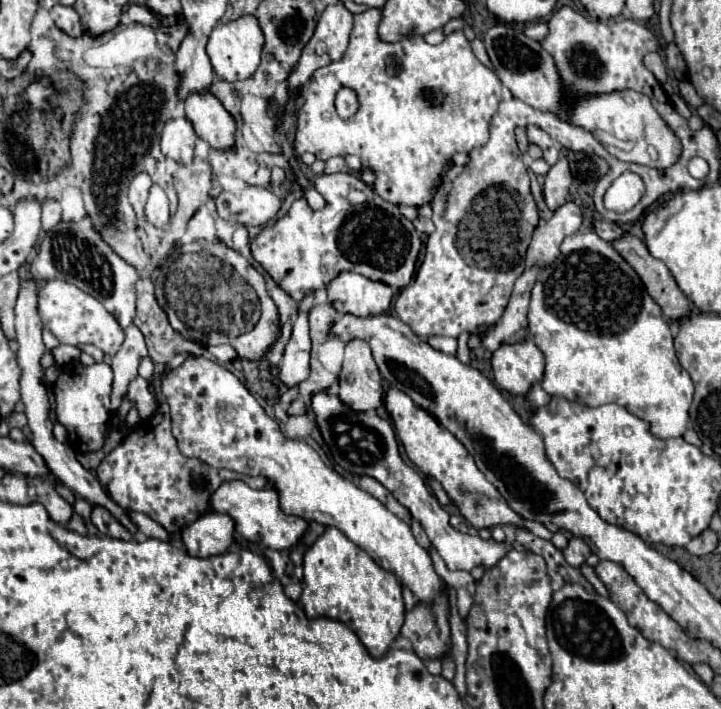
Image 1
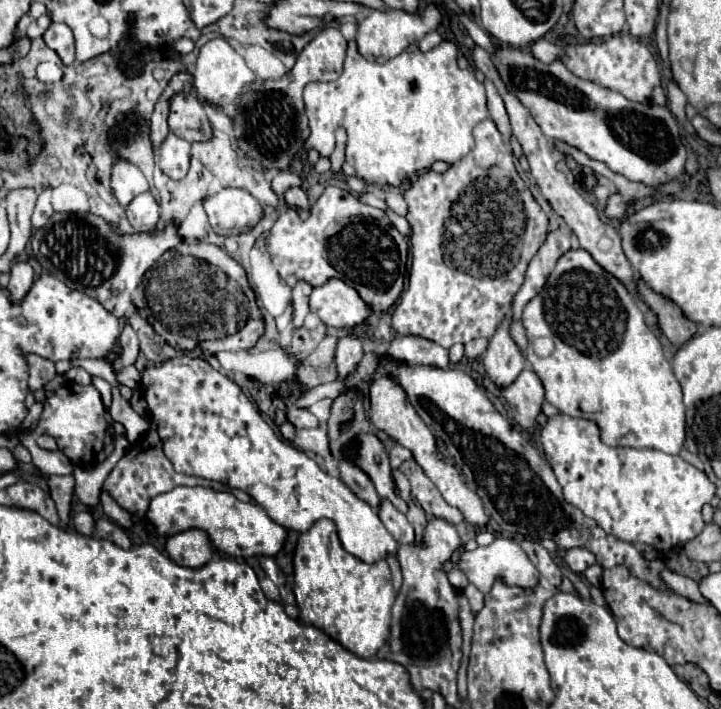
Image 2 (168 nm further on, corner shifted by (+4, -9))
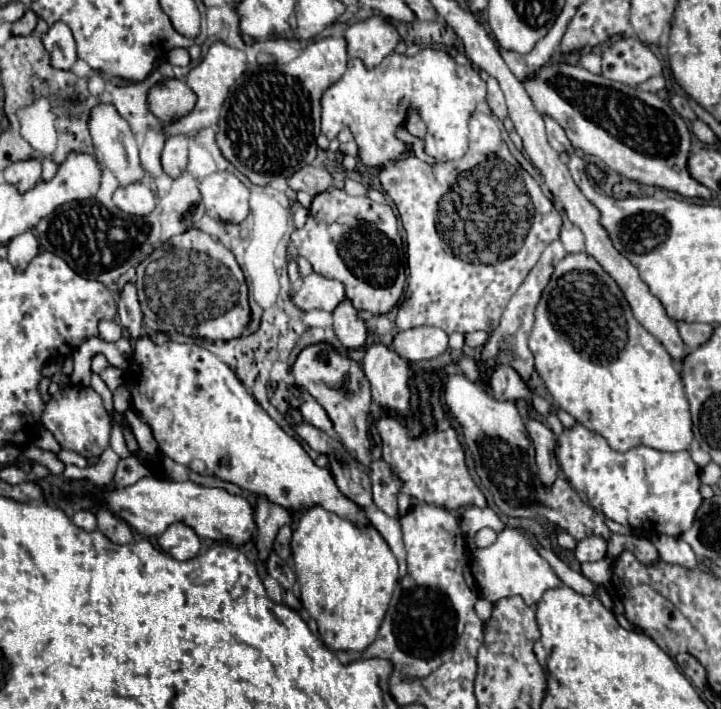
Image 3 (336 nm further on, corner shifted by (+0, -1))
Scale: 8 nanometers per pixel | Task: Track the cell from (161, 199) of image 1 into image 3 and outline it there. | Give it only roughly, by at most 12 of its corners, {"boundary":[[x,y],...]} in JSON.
{"boundary":[[145,183],[119,187],[115,205],[129,215],[149,215],[157,207]]}

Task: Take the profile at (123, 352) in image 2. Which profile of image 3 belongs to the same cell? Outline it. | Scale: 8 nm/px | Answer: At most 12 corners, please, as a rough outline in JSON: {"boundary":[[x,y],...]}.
{"boundary":[[133,283],[123,287],[117,307],[119,325],[139,339],[143,313]]}

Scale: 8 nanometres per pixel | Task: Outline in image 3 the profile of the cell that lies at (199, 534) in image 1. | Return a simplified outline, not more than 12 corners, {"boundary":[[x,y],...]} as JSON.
{"boundary":[[173,523],[159,547],[179,561],[199,555],[201,539],[185,523]]}

